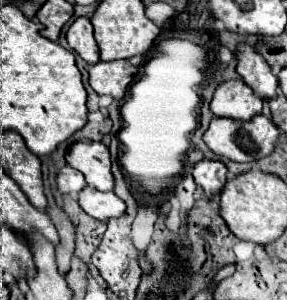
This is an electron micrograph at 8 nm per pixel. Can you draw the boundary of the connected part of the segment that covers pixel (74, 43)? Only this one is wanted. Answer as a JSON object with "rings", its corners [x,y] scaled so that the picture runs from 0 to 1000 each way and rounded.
{"rings":[[[272,57],[237,110],[230,110],[230,130],[237,130],[237,150],[258,177],[272,177],[307,217],[328,217],[341,210],[348,197],[348,170],[341,170],[341,150],[328,137],[328,117],[321,117],[321,83],[307,70],[307,57]]]}

